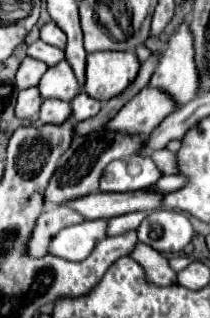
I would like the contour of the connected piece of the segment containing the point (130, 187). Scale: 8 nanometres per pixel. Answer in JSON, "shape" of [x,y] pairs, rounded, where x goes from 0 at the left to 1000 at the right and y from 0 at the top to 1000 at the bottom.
{"shape":[[[624,487],[567,506],[538,506],[500,525],[481,550],[471,594],[481,601],[548,601],[548,607],[614,607],[652,594],[700,594],[767,557],[757,531],[719,506],[719,494]]]}

